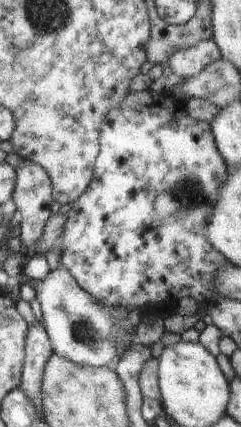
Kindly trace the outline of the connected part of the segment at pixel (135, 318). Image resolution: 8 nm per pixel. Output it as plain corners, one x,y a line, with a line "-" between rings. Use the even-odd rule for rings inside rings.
60,266
49,271
43,280
37,281
34,291
42,308
42,323
47,336
51,339
53,353
79,366
113,368
120,356
113,346
115,338
119,338
125,328
129,328
129,332
134,335
137,325
143,318
141,310
135,308
129,312
123,324
115,324
115,319
107,314
103,305
91,298
90,294
75,282
69,270

